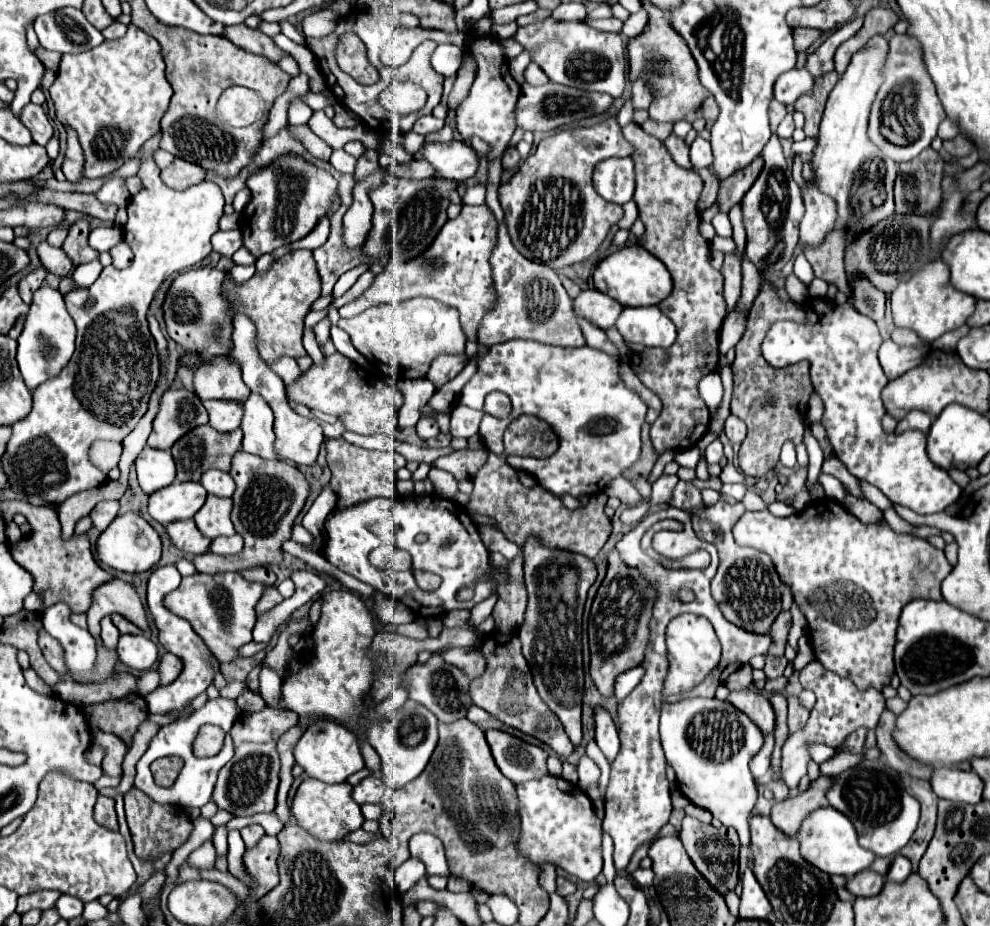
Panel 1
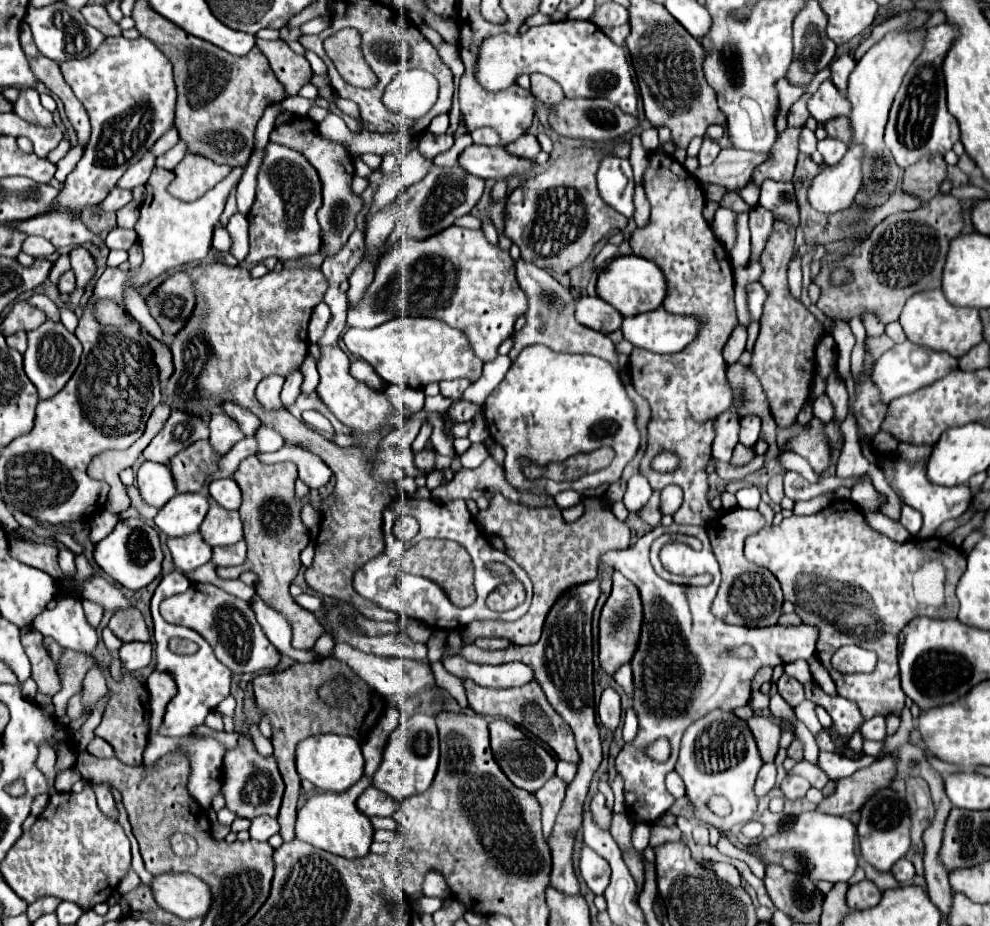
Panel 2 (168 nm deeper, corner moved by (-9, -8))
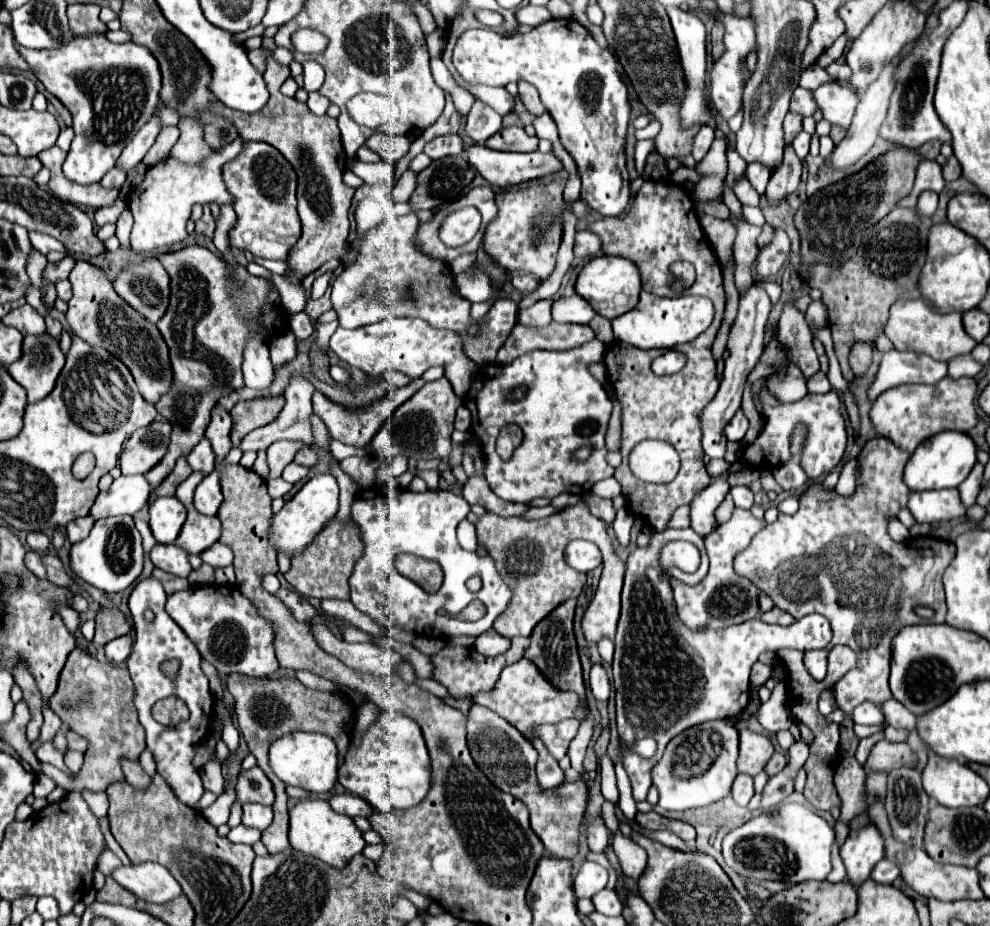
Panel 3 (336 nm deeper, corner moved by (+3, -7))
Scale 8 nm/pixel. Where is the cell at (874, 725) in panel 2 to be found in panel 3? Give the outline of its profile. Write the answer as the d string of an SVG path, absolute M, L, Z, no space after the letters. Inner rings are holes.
M861 703L853 709L853 721L861 725L879 725L883 723L883 713L875 703Z

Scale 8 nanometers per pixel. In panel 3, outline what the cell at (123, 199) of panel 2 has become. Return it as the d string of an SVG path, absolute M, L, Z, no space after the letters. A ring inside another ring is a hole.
M117 165L101 179L101 185L107 189L121 189L125 183L125 171L121 171Z

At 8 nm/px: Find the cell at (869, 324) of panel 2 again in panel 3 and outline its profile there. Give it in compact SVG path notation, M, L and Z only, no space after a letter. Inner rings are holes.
M857 343L857 345L853 347L853 351L851 351L849 365L851 365L851 369L853 369L853 373L855 373L857 377L865 375L867 369L869 369L869 365L871 365L871 345L867 345L867 343Z

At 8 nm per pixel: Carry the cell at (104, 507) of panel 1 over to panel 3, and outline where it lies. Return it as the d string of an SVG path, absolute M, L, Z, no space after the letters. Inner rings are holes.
M91 515L81 517L81 519L75 519L73 523L67 523L67 527L65 527L65 531L67 531L67 539L69 539L71 543L83 541L83 539L89 535L93 523L95 523L95 521L93 521Z

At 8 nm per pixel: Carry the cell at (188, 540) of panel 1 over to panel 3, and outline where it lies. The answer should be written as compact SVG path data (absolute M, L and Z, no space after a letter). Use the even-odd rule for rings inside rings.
M155 545L151 549L151 561L155 567L177 577L187 577L191 573L189 555L177 545Z

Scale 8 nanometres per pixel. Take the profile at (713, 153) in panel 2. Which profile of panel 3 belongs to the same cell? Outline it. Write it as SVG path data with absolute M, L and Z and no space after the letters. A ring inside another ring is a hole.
M705 125L705 127L699 129L699 133L697 133L695 141L693 141L693 151L691 151L695 161L701 161L707 155L713 139L715 139L715 129L711 125Z

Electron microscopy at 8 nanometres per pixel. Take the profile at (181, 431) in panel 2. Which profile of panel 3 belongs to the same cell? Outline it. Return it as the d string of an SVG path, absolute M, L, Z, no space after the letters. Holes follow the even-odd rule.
M153 421L145 429L137 429L125 443L119 457L119 467L123 475L147 473L155 467L167 453L171 437L171 425L167 421Z

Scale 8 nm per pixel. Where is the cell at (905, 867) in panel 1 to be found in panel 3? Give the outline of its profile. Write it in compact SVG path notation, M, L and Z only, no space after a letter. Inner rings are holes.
M887 859L877 863L877 867L873 867L873 871L871 871L871 879L877 883L885 883L885 885L891 885L897 877L899 877L897 865L893 861L887 861Z

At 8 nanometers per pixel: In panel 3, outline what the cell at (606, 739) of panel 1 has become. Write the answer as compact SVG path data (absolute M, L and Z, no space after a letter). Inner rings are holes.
M593 663L591 665L591 677L589 677L589 685L591 685L591 691L593 695L599 699L599 701L607 701L609 699L609 679L607 679L607 671L601 663Z

